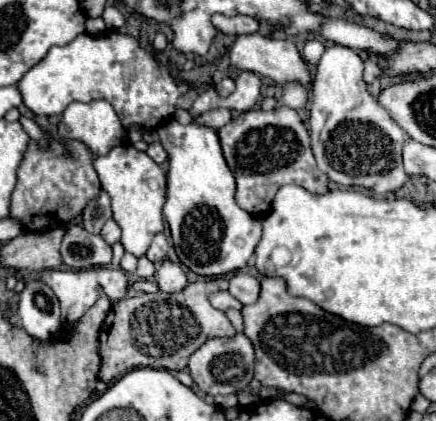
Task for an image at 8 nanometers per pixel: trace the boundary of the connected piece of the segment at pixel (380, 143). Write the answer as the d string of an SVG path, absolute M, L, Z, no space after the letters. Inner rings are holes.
M330 45L324 51L312 81L312 151L318 169L334 183L342 187L364 187L370 189L374 197L384 199L408 181L402 167L402 145L406 141L406 133L368 93L362 79L362 69L362 57L350 47Z

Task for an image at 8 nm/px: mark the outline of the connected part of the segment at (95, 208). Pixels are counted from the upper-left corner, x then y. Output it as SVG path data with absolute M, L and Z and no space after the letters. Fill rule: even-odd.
M100 191L98 197L94 197L82 211L82 225L90 233L100 233L102 225L112 217L110 209L110 197L106 191Z

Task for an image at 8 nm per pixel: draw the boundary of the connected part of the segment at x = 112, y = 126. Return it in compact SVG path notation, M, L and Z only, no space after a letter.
M90 101L90 103L70 103L62 113L62 121L58 125L60 141L80 141L84 143L92 155L106 155L110 149L124 143L124 127L108 101Z

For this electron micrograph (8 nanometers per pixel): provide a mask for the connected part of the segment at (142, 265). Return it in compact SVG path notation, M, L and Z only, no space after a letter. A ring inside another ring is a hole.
M140 257L140 259L138 259L136 275L138 275L140 279L152 279L154 271L156 271L156 265L154 265L154 263L150 263L146 257Z

